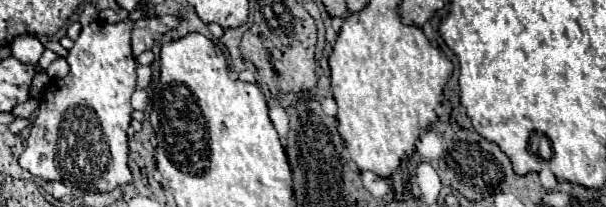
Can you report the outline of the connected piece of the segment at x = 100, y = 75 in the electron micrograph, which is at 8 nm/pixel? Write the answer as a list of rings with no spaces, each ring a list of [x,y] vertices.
[[[129,17],[121,19],[117,25],[93,21],[81,29],[79,39],[67,55],[67,63],[71,67],[69,75],[51,81],[41,97],[27,147],[19,157],[19,165],[23,169],[47,181],[63,181],[89,191],[111,191],[119,185],[131,183],[133,177],[127,165],[127,127],[133,111],[131,95],[137,89],[137,63],[131,53],[131,29],[133,21]]]

